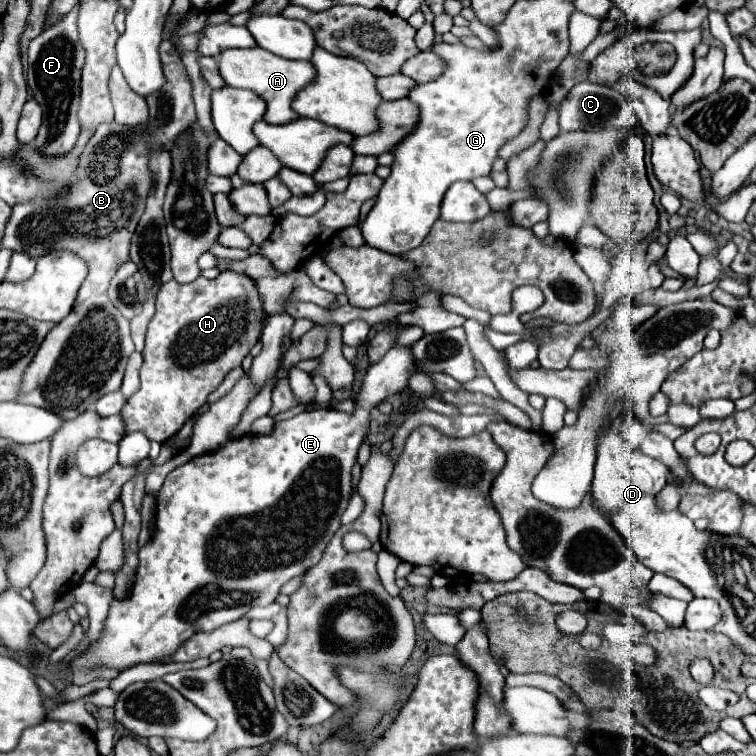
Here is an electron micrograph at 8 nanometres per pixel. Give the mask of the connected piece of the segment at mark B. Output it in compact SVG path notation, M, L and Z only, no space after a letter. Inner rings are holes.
M168 40L162 42L160 58L162 58L164 76L168 82L162 90L148 96L146 100L150 108L148 126L140 130L126 128L116 122L98 126L98 130L88 140L84 152L80 154L78 168L76 168L76 184L72 184L68 192L62 192L60 196L54 196L50 200L30 200L28 204L16 204L12 208L12 216L6 224L6 232L2 238L2 248L8 248L12 252L26 252L32 258L38 258L42 254L68 250L80 256L88 264L88 276L82 282L80 296L76 298L72 312L60 324L56 324L40 344L36 356L32 358L32 364L28 364L28 368L24 370L24 380L20 384L20 396L18 396L18 402L46 408L66 420L86 412L98 398L102 398L108 392L116 392L122 384L128 356L134 352L134 342L130 340L130 322L108 300L108 284L116 274L116 268L120 268L120 264L128 262L130 258L128 256L130 238L138 226L140 214L144 212L144 206L146 206L146 196L152 188L150 186L152 176L148 170L150 146L158 148L162 144L174 142L176 136L182 130L186 130L196 116L194 100L192 100L192 82L172 42Z

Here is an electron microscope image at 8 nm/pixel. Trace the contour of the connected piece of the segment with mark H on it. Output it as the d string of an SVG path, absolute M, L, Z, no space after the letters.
M222 272L214 280L198 276L190 284L178 284L176 280L162 284L156 296L156 314L148 324L146 346L142 352L144 356L144 364L140 370L142 386L132 398L128 398L128 402L122 408L126 432L142 430L150 440L156 440L160 444L172 438L184 426L184 422L206 404L208 394L222 384L224 376L232 368L238 368L242 364L244 356L258 342L260 330L262 330L262 300L256 292L254 282L244 274Z

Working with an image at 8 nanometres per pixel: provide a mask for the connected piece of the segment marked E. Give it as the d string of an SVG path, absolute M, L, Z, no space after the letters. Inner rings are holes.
M394 346L394 348L390 348L386 352L386 356L378 364L372 364L368 368L368 374L364 378L362 390L358 392L358 398L356 398L354 414L344 414L344 412L326 410L326 408L316 408L316 410L310 410L310 412L302 412L302 414L298 414L298 416L294 416L290 420L276 422L272 434L266 434L266 436L248 434L248 436L230 440L220 450L204 454L204 456L198 456L198 458L178 466L176 470L172 470L166 476L166 482L164 482L162 490L156 496L156 532L154 532L154 538L144 548L140 548L140 564L138 564L138 572L136 572L136 580L134 580L134 588L132 588L130 598L112 602L102 638L96 644L92 644L90 652L80 656L80 660L76 660L76 664L72 668L86 668L86 666L94 668L98 664L104 664L104 666L112 666L112 668L118 668L118 670L126 670L126 668L130 668L134 664L158 662L162 656L172 654L192 634L210 632L212 628L218 628L222 624L228 624L232 620L242 618L254 606L272 604L276 600L278 590L280 590L280 586L284 582L288 582L290 578L302 576L308 568L312 568L314 564L320 562L320 556L322 556L324 548L328 546L328 542L334 536L334 532L340 528L340 516L344 514L344 510L346 510L346 506L350 502L350 490L352 490L350 470L352 470L352 464L356 462L358 448L360 448L360 444L362 444L362 440L364 440L364 436L368 432L370 410L374 406L378 406L380 402L384 402L388 396L402 392L408 386L408 380L416 372L420 372L420 368L416 368L416 360L412 360L412 346Z

